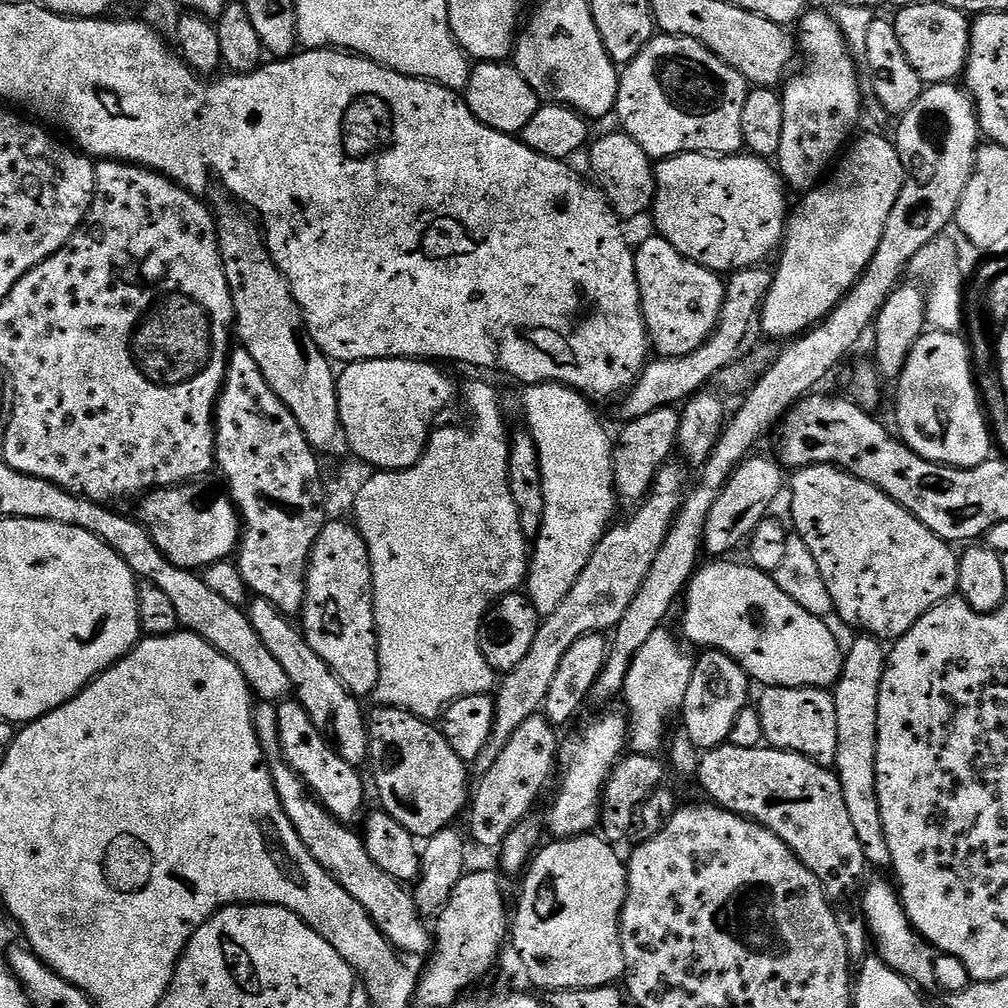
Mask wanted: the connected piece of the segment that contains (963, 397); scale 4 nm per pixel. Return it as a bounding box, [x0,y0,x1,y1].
[894,331,994,468]

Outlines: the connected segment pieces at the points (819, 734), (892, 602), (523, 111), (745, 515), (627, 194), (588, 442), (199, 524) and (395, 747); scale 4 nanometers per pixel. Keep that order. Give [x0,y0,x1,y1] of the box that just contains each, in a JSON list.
[[758,687,838,766],[790,464,960,642],[462,62,542,134],[703,454,785,558],[587,130,656,222],[524,384,618,617],[139,478,242,569],[367,706,470,840]]

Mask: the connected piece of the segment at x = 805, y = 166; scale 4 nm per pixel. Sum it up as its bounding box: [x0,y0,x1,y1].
[774,12,860,194]

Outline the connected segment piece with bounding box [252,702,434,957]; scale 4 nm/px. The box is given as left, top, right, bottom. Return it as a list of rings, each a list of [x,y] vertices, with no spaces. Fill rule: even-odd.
[[[260,702],[252,709],[252,721],[258,742],[264,751],[264,759],[268,761],[268,769],[274,782],[274,790],[278,792],[278,802],[282,802],[282,811],[286,818],[290,818],[290,826],[302,838],[302,846],[354,898],[354,902],[362,905],[362,910],[370,914],[374,926],[390,941],[392,947],[401,953],[409,952],[412,956],[427,957],[434,947],[434,936],[425,921],[416,909],[414,896],[408,892],[403,883],[394,879],[382,866],[370,858],[370,852],[364,845],[364,837],[359,831],[351,832],[349,825],[337,816],[332,816],[319,800],[312,795],[306,786],[306,782],[292,769],[283,756],[280,755],[280,739],[278,738],[278,714],[276,704],[272,702]]]

